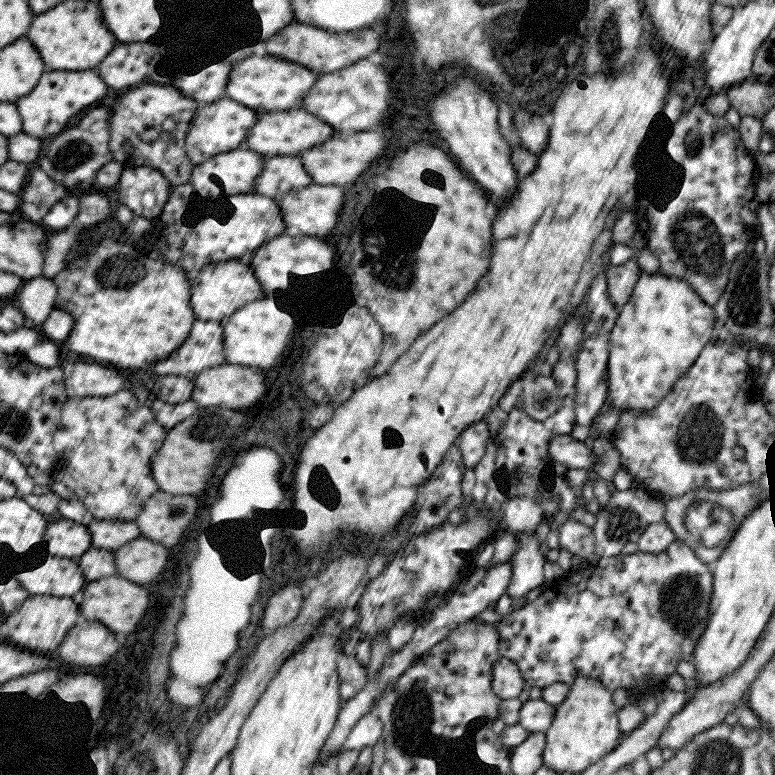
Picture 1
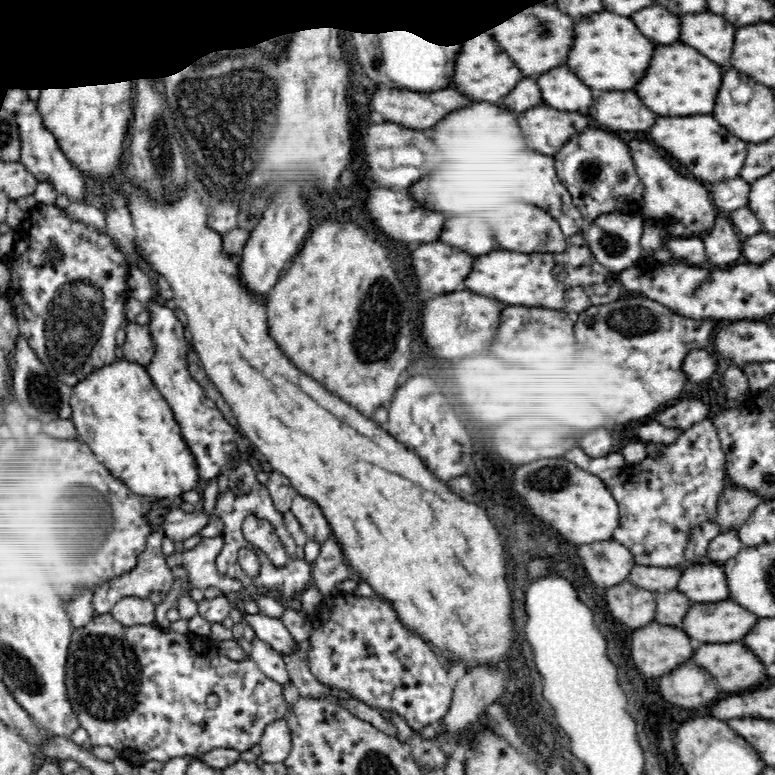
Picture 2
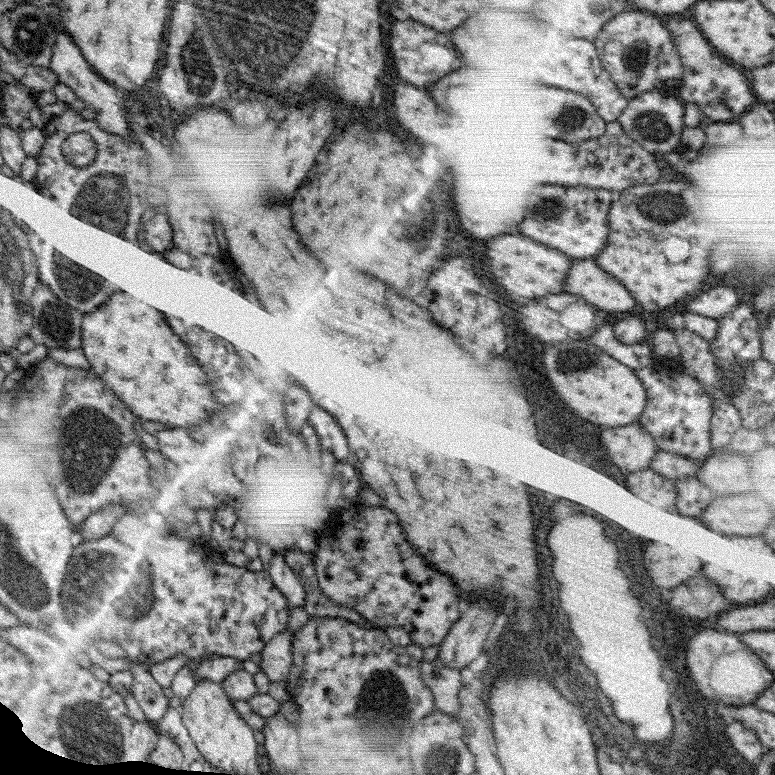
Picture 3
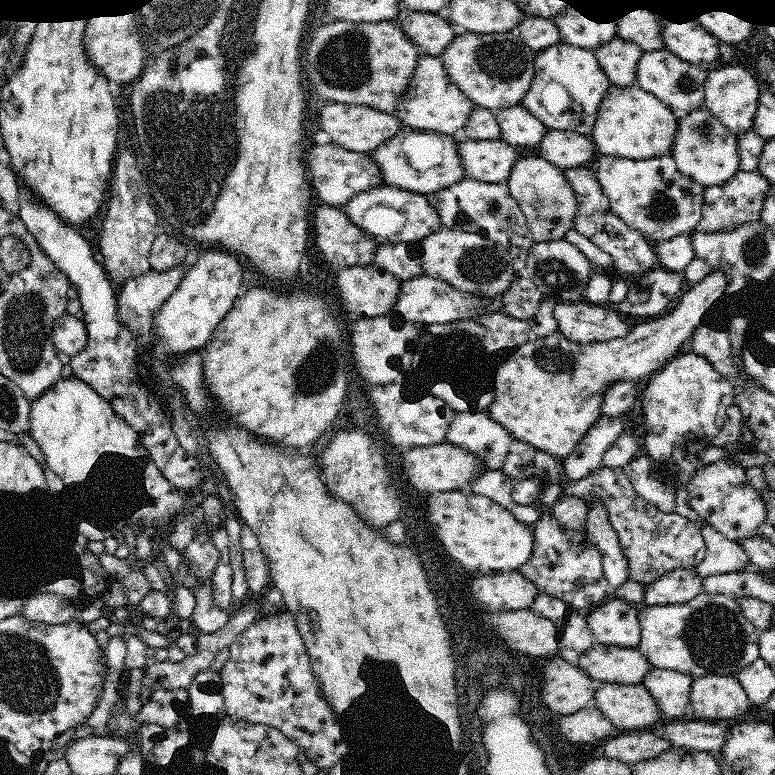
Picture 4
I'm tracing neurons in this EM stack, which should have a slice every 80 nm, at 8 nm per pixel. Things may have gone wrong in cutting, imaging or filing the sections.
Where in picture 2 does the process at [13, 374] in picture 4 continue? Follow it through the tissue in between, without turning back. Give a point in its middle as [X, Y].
[70, 311]

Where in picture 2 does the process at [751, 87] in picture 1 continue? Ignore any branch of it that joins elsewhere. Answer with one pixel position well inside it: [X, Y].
[13, 179]

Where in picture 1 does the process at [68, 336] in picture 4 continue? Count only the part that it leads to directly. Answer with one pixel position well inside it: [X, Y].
[621, 279]

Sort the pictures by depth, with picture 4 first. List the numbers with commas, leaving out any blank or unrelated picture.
4, 3, 2, 1

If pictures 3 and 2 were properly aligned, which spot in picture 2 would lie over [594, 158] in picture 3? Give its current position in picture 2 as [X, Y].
[553, 276]

